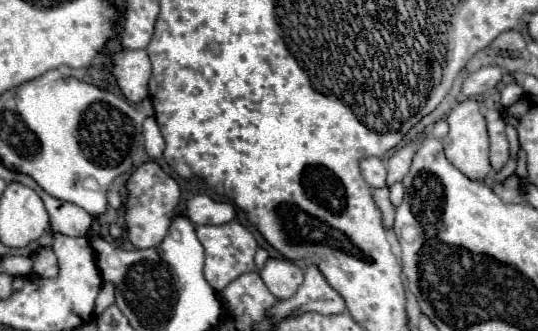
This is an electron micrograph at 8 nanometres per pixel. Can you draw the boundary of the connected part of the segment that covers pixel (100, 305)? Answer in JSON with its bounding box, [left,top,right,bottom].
[95,281,115,315]

